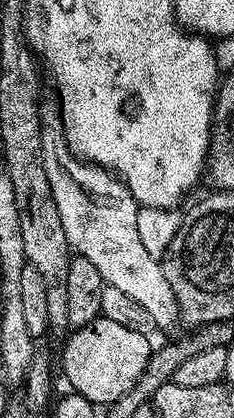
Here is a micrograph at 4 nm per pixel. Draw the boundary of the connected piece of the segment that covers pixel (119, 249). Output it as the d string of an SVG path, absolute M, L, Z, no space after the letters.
M44 106L41 111L43 164L49 189L53 189L53 201L57 201L57 214L61 217L61 229L65 229L67 246L97 268L106 286L121 289L121 293L133 297L137 305L144 307L149 317L153 317L156 328L178 324L177 297L165 277L163 263L145 253L145 245L141 245L137 234L139 204L112 172L75 158L67 147L60 112L52 107Z

